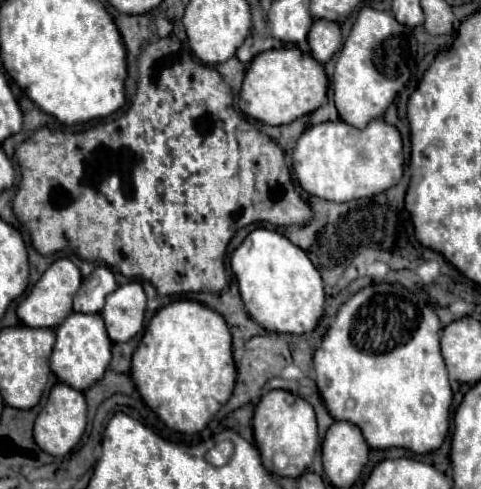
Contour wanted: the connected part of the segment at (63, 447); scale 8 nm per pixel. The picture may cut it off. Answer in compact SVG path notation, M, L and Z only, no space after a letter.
M57 383L49 393L49 399L47 399L43 411L35 419L35 427L33 427L35 443L45 453L55 455L55 457L63 457L81 441L85 427L87 427L87 405L85 405L83 393L77 389L71 389L65 383Z

